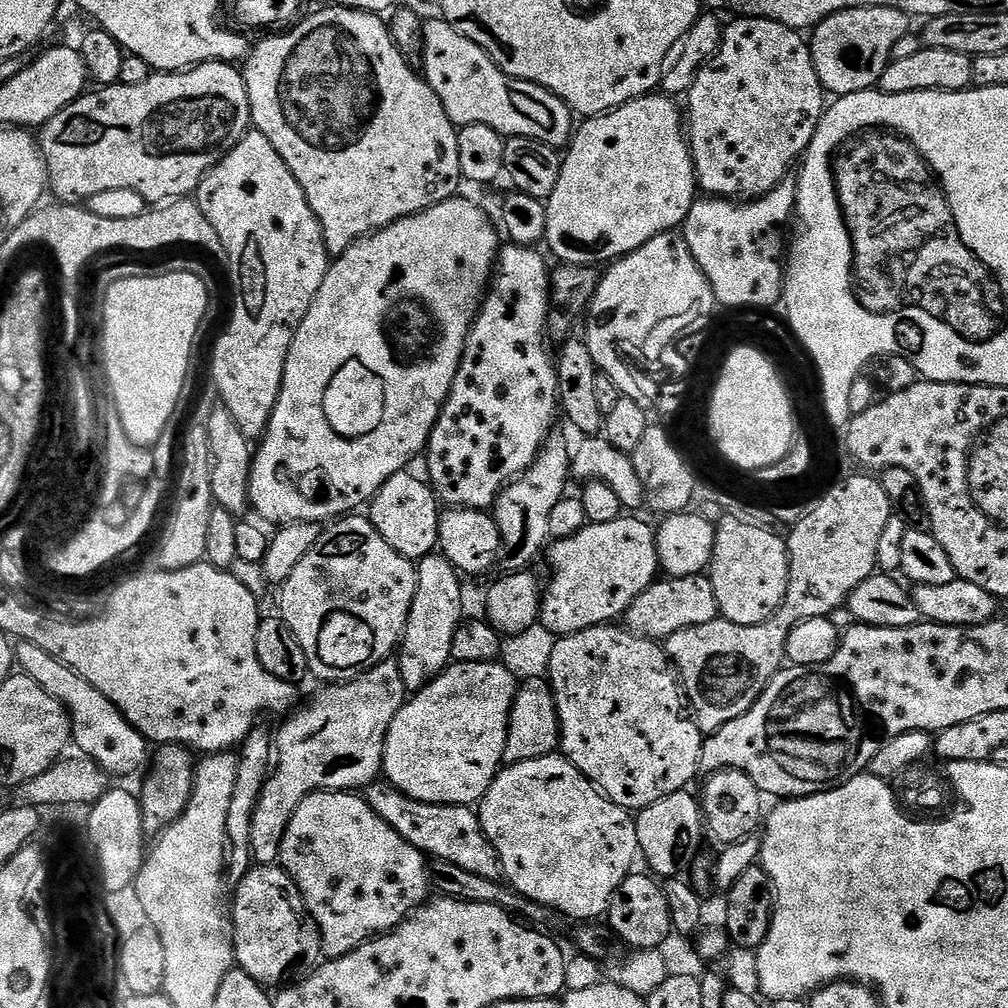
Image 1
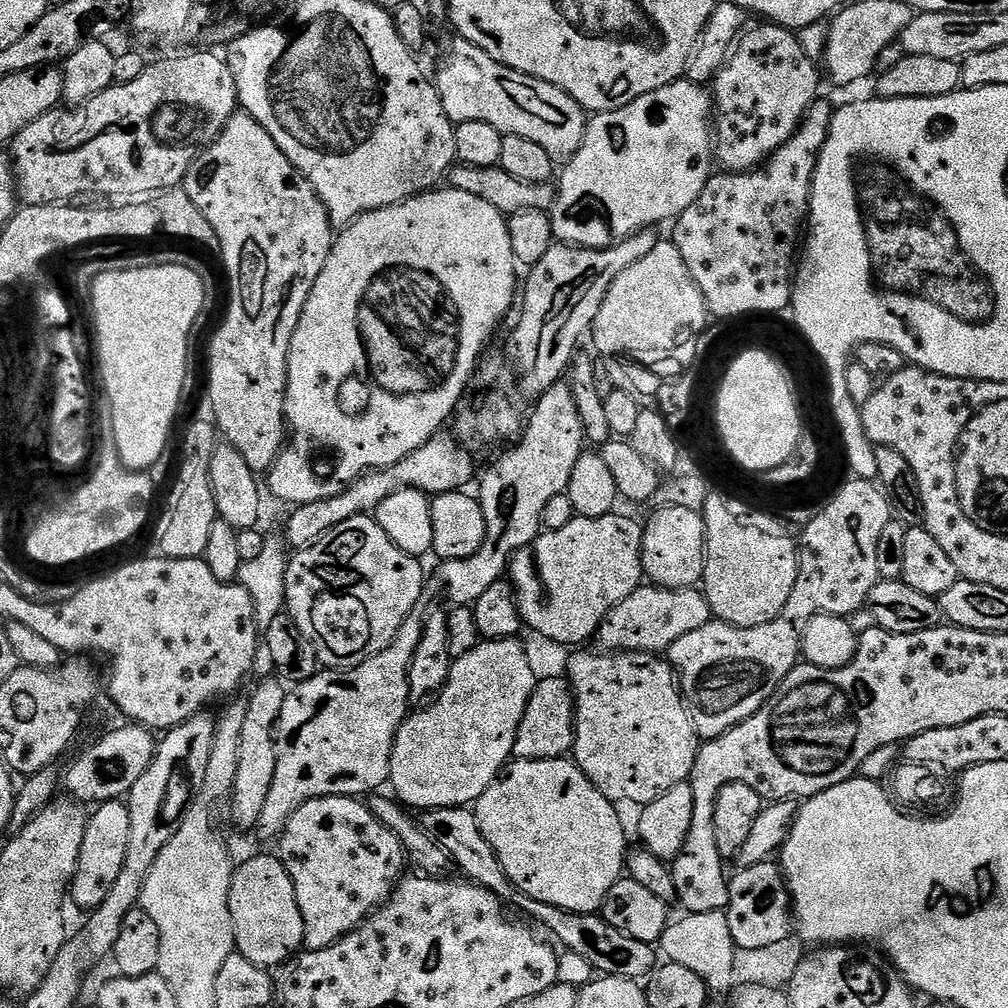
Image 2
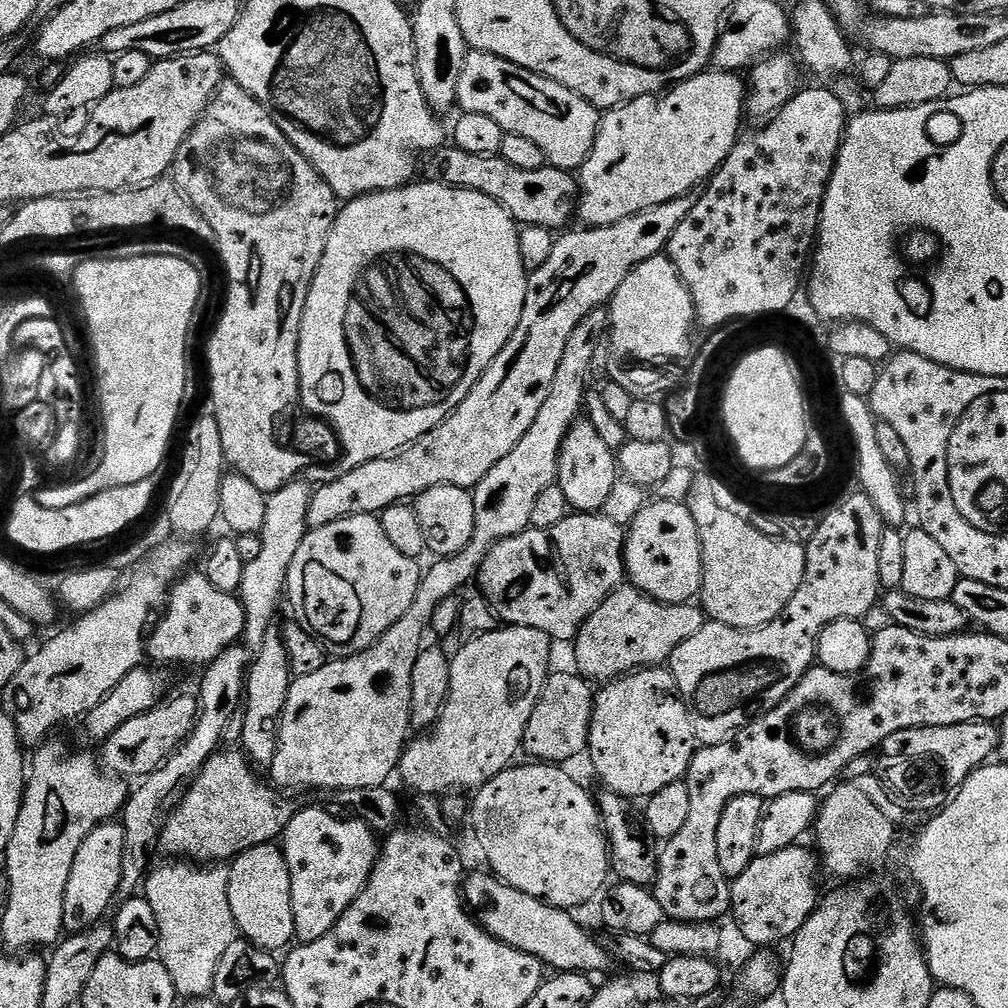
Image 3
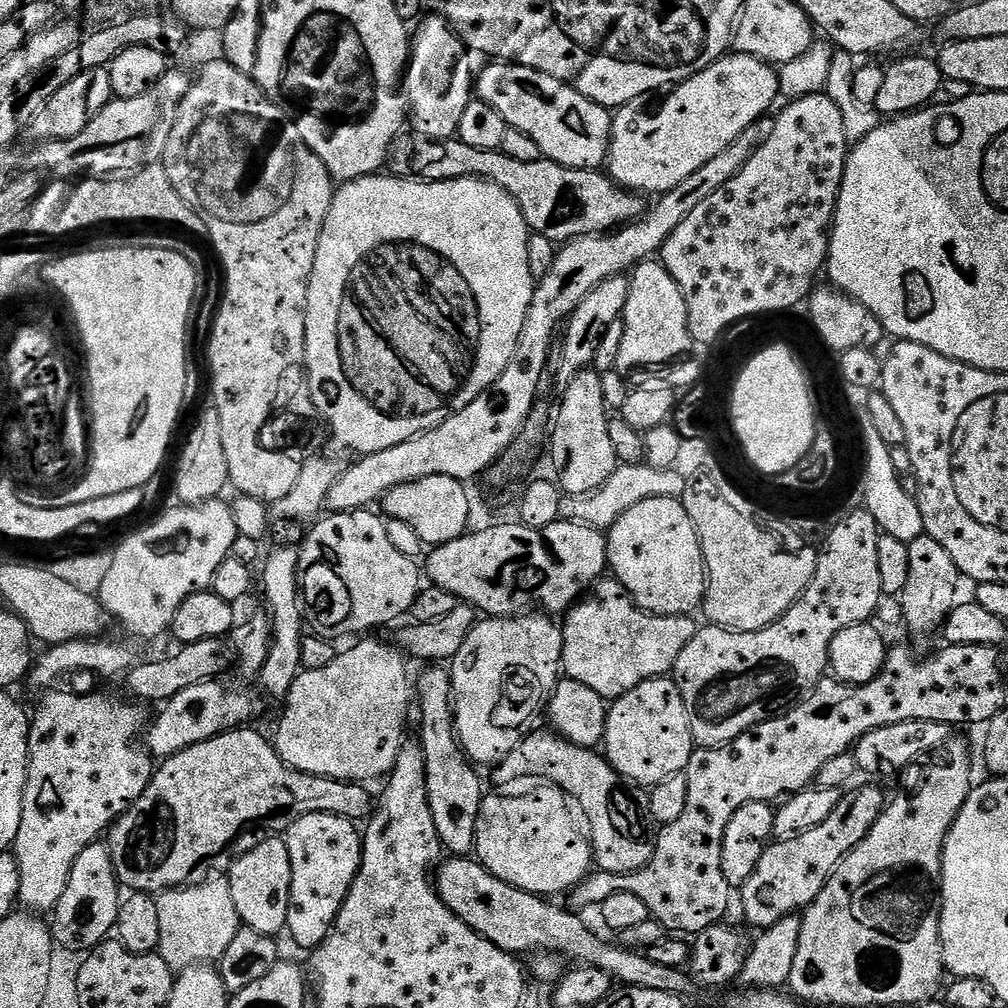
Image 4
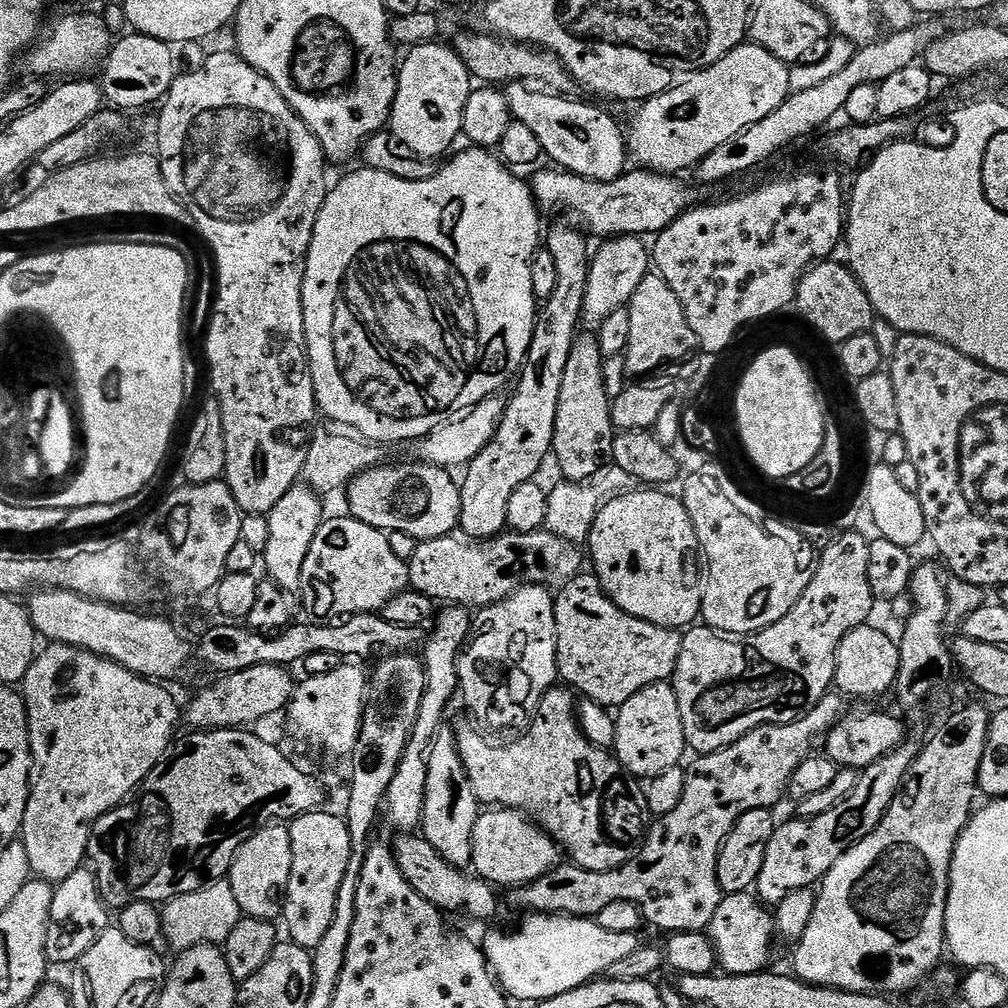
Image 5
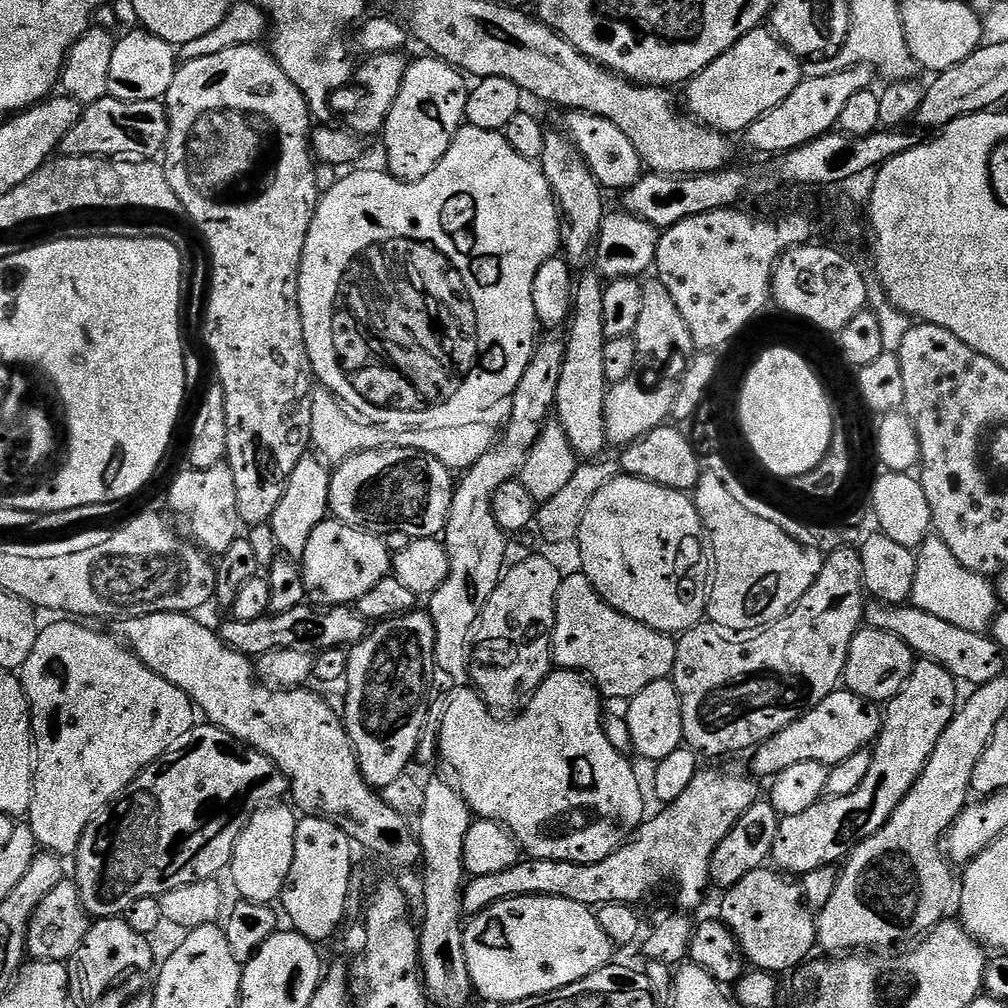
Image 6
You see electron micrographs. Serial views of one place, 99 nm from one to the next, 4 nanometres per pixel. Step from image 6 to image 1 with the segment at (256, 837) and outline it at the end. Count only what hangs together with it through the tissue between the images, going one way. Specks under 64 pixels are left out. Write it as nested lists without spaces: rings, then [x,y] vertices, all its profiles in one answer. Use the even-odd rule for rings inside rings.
[[[254,866],[234,889],[230,900],[230,923],[236,946],[236,964],[262,985],[273,986],[288,976],[295,964],[304,960],[305,969],[321,963],[320,931],[308,913],[296,883],[279,866]]]

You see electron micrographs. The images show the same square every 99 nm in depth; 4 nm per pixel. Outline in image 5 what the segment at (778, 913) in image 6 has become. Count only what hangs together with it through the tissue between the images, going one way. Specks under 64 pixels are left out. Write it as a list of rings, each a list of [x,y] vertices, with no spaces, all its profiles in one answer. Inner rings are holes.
[[[751,891],[725,895],[718,910],[714,910],[714,918],[708,923],[706,933],[716,952],[716,963],[727,975],[754,974],[769,967],[768,959],[772,956],[774,941],[774,916]]]

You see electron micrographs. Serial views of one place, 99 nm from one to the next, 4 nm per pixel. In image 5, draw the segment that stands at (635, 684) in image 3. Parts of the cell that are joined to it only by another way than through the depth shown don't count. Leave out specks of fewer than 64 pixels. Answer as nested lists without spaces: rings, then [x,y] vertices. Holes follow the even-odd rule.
[[[671,683],[646,686],[634,698],[630,698],[615,713],[616,743],[614,755],[624,771],[637,778],[651,778],[681,763],[686,745],[682,730],[682,714],[678,710],[678,698]]]

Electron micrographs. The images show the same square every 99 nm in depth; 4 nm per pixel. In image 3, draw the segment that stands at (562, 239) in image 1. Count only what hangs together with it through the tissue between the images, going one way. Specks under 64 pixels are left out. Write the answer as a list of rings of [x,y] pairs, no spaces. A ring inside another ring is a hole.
[[[705,70],[699,72],[697,76],[691,76],[688,80],[681,80],[675,86],[669,87],[659,98],[655,95],[639,96],[637,100],[632,100],[628,104],[619,104],[616,108],[607,109],[600,117],[600,129],[594,146],[586,162],[578,169],[578,220],[581,220],[579,223],[589,228],[610,226],[614,222],[622,222],[622,218],[630,218],[642,210],[662,206],[662,202],[670,202],[674,198],[685,196],[686,193],[699,189],[701,185],[711,180],[716,171],[724,165],[724,160],[732,152],[732,147],[738,143],[738,137],[741,135],[740,123],[746,120],[746,84],[740,79],[741,77],[734,72]]]

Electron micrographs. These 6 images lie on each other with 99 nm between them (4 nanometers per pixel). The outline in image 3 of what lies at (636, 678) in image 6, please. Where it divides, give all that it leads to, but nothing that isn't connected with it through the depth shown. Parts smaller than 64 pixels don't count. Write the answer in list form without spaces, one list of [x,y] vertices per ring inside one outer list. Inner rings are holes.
[[[618,587],[580,627],[574,641],[575,671],[592,682],[611,682],[641,668],[667,665],[674,650],[682,646],[686,638],[694,638],[694,634],[702,630],[705,622],[706,613],[703,607],[695,603],[659,604],[637,588]]]

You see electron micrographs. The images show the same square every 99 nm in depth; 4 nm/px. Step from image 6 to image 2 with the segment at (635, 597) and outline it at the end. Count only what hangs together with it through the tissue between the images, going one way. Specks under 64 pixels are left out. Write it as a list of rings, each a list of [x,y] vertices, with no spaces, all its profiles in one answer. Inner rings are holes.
[[[660,508],[643,525],[644,575],[658,588],[696,588],[704,578],[704,517],[694,510]]]

